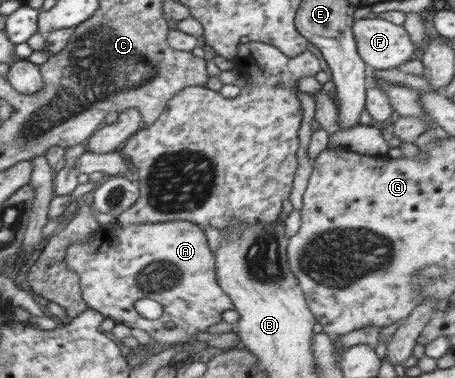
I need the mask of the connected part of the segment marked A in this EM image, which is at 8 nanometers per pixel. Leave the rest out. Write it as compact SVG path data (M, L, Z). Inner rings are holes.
M183 220L168 222L147 222L142 224L116 225L105 230L93 232L87 240L79 244L71 244L67 248L65 262L68 269L80 275L80 290L82 298L89 308L100 311L114 323L124 323L133 329L147 331L153 342L162 347L179 343L187 343L193 335L205 332L207 327L221 321L221 315L233 309L230 294L219 285L217 275L218 265L215 265L215 255L207 247L207 239L199 224ZM149 298L162 302L165 307L159 319L147 319L137 313L135 301Z

